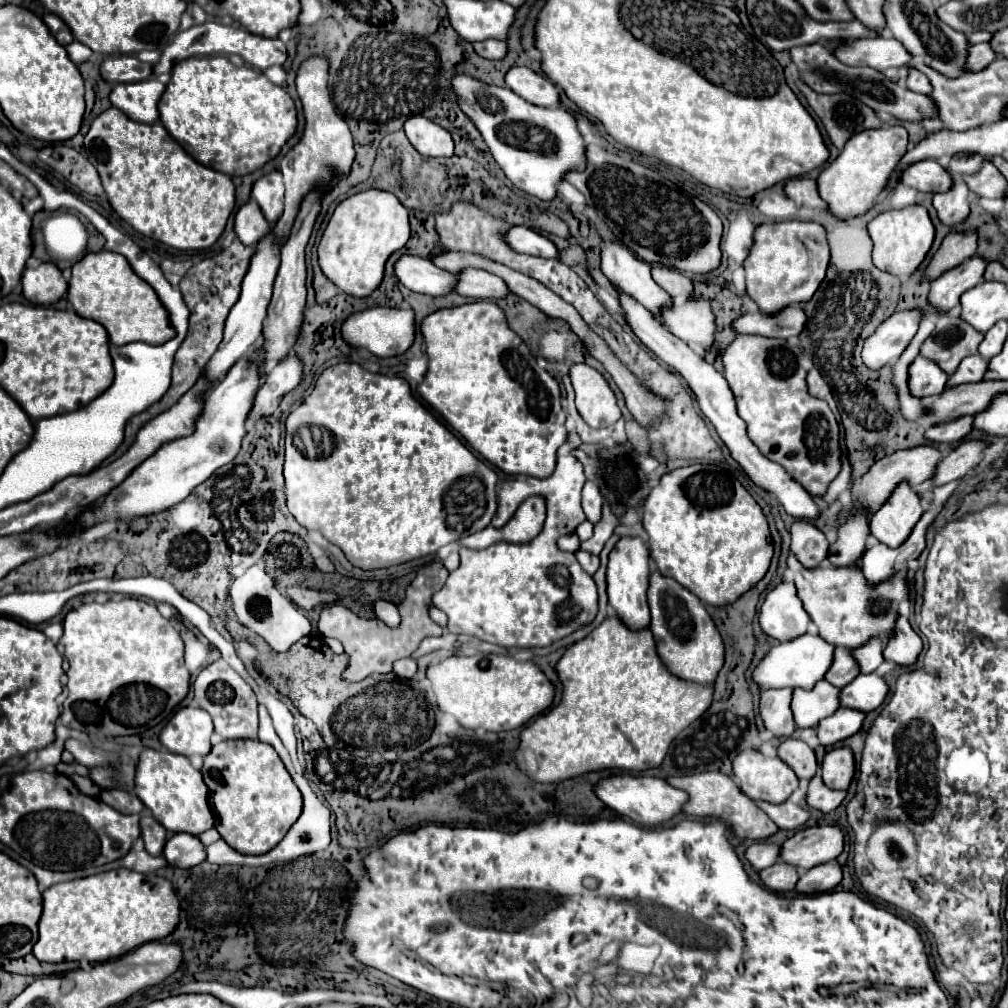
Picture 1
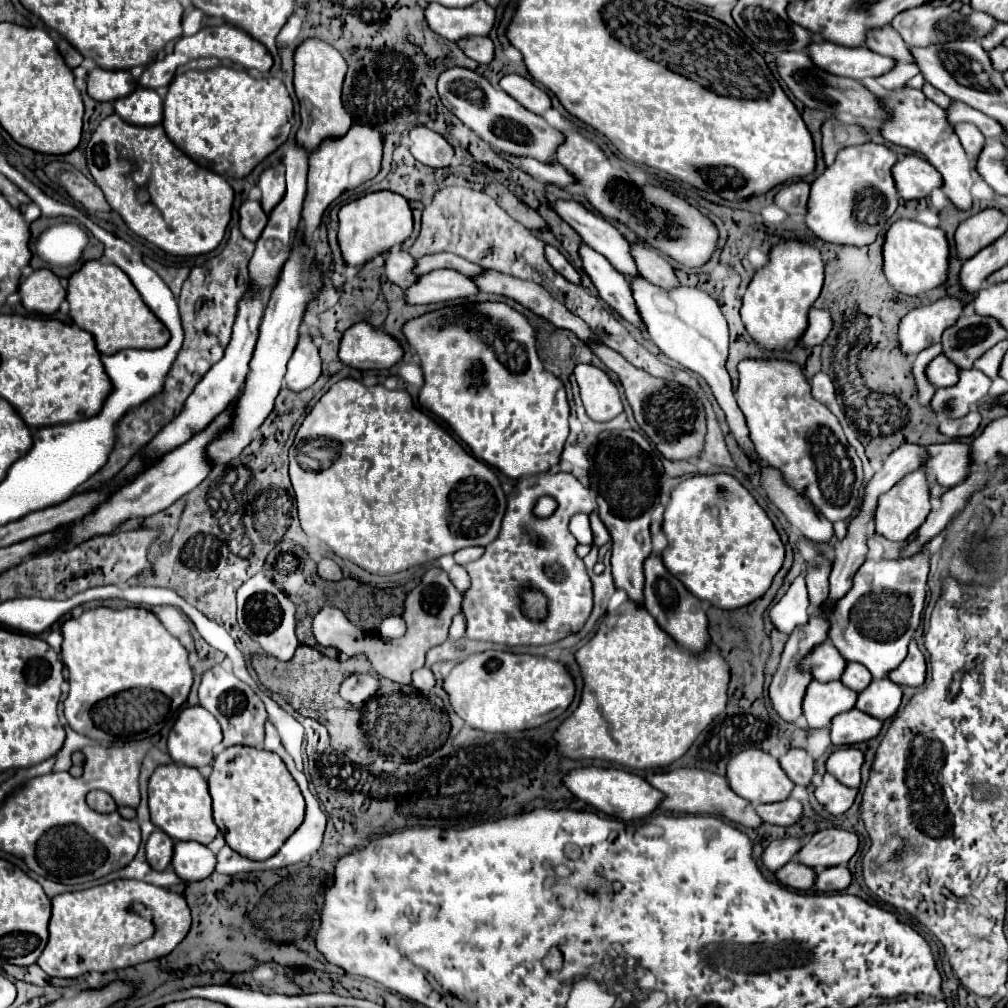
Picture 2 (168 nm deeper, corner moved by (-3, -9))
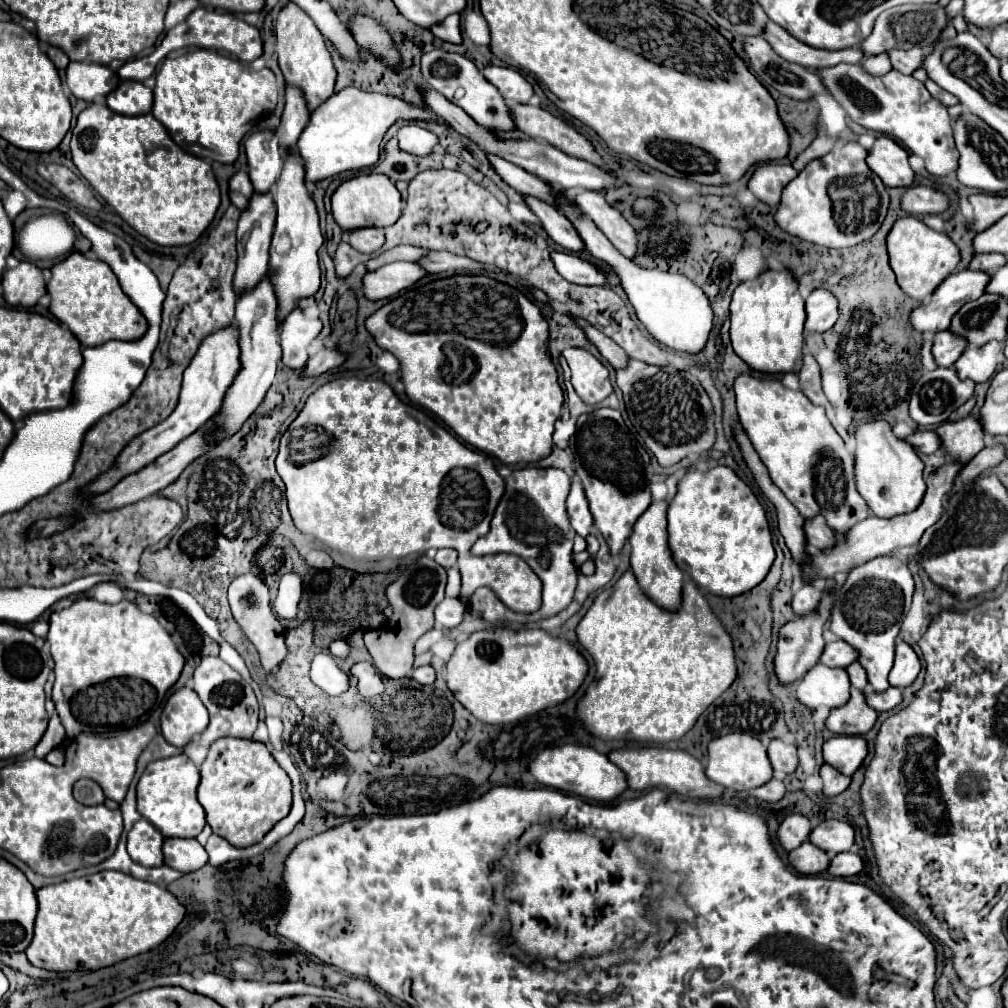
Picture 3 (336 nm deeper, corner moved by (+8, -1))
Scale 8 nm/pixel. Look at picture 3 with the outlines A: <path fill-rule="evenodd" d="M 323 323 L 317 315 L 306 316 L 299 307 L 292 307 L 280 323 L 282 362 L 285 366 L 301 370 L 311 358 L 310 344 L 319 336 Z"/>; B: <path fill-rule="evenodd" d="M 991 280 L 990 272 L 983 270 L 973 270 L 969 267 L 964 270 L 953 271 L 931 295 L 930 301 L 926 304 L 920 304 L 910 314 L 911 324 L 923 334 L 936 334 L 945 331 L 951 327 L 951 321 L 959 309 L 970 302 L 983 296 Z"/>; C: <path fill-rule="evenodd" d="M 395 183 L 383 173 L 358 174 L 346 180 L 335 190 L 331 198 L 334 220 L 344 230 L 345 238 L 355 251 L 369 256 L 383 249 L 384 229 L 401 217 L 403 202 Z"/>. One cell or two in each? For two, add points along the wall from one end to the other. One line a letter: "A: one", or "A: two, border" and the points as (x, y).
A: one
B: one
C: two, border (383, 229), (378, 226), (354, 227), (350, 228), (346, 233)

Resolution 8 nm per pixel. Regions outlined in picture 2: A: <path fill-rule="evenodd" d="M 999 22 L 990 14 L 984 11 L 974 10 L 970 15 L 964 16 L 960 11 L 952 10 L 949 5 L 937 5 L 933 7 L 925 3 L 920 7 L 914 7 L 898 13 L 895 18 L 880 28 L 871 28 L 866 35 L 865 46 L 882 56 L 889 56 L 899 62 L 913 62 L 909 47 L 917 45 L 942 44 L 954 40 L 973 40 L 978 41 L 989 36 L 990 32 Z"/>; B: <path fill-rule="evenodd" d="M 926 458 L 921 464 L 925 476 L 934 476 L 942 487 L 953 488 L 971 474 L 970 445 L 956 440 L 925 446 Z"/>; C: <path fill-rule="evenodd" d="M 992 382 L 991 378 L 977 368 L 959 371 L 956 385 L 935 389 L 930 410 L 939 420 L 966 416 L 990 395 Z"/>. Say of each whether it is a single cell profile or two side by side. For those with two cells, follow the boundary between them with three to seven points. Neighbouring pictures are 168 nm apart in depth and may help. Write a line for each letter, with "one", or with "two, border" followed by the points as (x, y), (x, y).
A: two, border (891, 22), (891, 25), (908, 47)
B: one
C: one

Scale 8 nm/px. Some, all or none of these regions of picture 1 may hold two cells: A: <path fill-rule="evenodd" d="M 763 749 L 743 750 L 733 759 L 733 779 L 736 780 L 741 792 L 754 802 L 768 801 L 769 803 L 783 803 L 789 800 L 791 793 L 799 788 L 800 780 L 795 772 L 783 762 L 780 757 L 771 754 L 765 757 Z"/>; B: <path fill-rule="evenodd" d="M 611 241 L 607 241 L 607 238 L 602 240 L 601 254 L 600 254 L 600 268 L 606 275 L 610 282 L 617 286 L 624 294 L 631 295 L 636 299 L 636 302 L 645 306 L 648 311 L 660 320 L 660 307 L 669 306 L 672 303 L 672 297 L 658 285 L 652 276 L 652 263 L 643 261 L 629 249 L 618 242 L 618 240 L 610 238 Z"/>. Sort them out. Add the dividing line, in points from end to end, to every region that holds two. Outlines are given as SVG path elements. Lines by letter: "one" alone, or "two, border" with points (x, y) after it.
A: one
B: one

